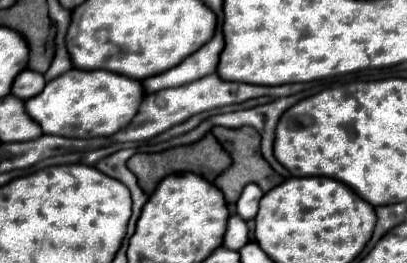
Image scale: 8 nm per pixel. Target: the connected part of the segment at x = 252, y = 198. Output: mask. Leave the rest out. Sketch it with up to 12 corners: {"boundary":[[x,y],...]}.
{"boundary":[[255,183],[243,189],[237,215],[253,219],[263,197]]}

